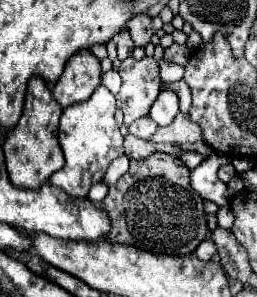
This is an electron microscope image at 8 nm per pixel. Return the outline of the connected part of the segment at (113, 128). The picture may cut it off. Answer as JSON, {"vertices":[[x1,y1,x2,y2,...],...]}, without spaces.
{"vertices":[[98,85,94,95,88,101,66,107,60,117,58,137,60,137,64,157,66,157,66,165,64,165,64,169,56,171,50,177,50,183,54,187,66,191,66,195,70,195,72,199,86,197,88,189,94,183,102,181,108,165,116,157,124,155,124,147,122,147,124,137,122,137,120,127,114,119,114,111,116,111,114,95,104,85]]}

